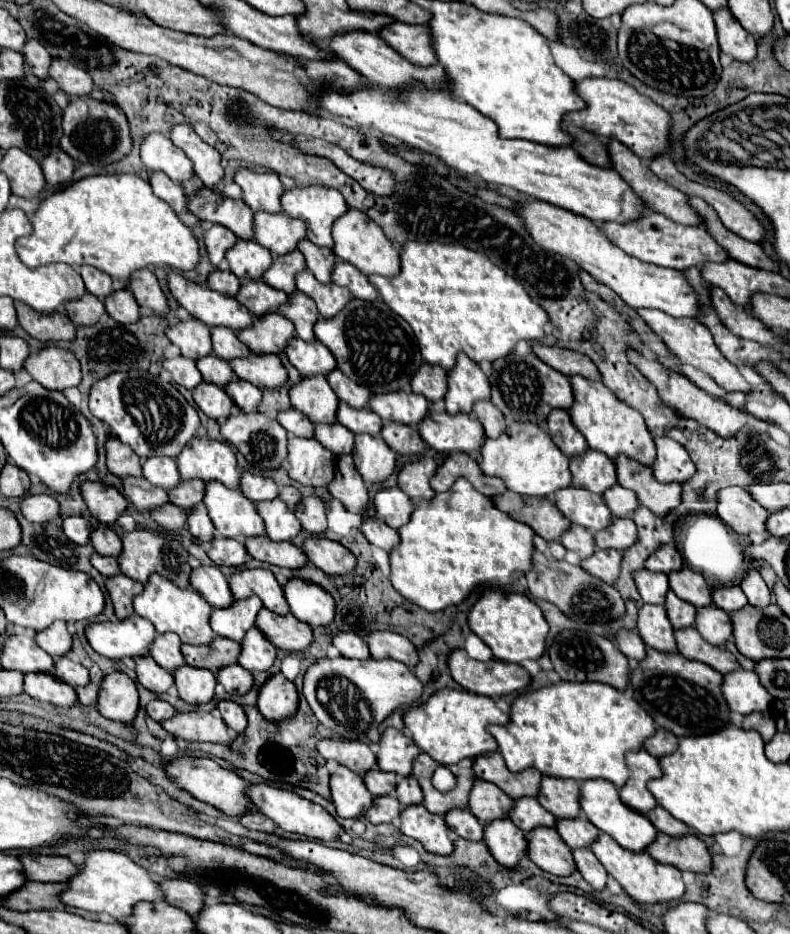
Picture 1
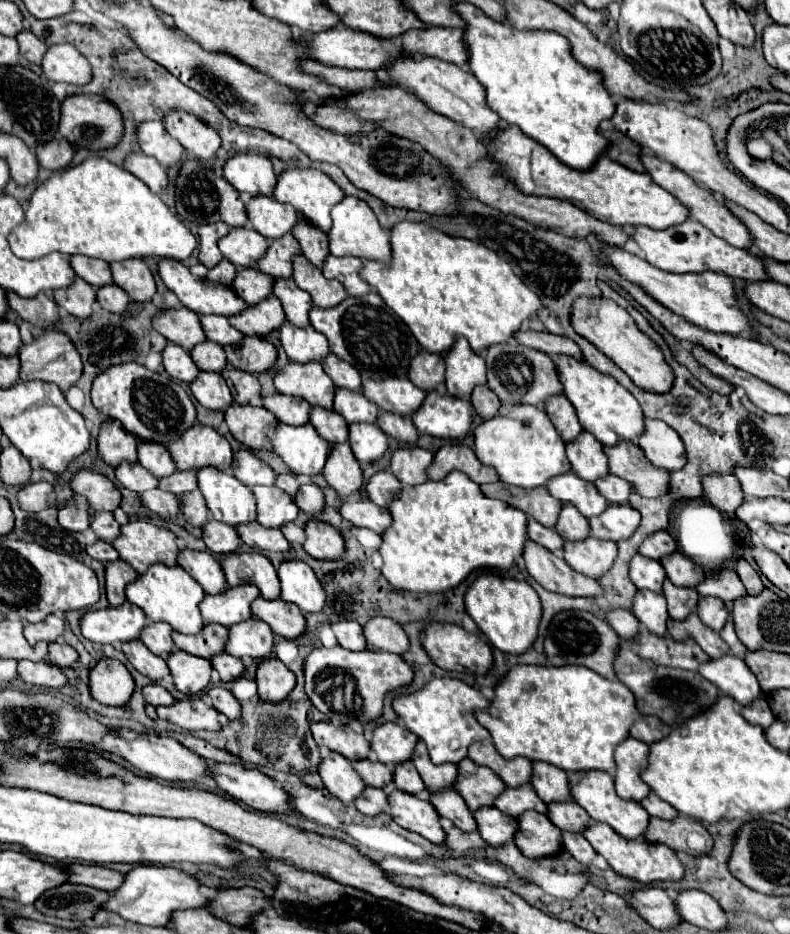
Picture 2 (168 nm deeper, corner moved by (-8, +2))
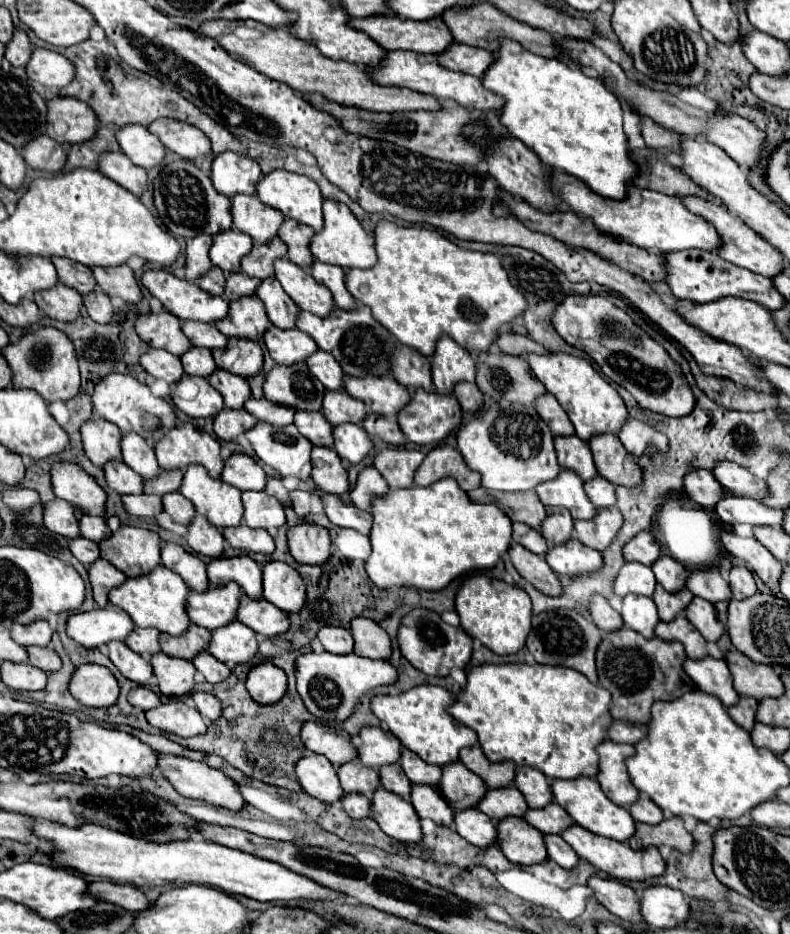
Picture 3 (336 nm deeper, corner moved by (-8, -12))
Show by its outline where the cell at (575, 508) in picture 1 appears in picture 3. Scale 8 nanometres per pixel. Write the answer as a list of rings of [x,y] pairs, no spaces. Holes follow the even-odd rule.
[[[562,470],[558,478],[538,484],[536,488],[538,498],[548,506],[564,506],[570,510],[574,520],[586,520],[594,518],[596,506],[586,498],[584,482],[574,470]]]

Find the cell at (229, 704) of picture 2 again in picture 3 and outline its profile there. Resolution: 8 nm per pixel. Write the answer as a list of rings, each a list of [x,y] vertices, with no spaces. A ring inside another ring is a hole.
[[[192,692],[190,698],[194,700],[198,712],[208,722],[214,722],[214,718],[218,718],[218,714],[220,714],[220,700],[214,694],[210,694],[210,692]]]

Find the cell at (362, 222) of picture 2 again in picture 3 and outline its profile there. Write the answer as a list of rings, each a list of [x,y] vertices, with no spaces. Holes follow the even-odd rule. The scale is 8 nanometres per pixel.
[[[324,200],[324,228],[314,234],[310,240],[310,252],[316,260],[322,260],[326,264],[334,264],[340,268],[370,268],[376,262],[374,254],[374,238],[364,232],[364,228],[358,224],[354,214],[350,214],[350,208],[342,202]]]

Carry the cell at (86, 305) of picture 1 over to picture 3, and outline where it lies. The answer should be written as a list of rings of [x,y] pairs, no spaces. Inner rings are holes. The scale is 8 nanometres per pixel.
[[[56,284],[50,290],[40,290],[34,294],[34,302],[46,316],[60,322],[74,322],[82,310],[82,296],[64,284]]]

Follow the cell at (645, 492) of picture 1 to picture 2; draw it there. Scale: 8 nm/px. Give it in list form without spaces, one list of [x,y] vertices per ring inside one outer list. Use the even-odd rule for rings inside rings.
[[[634,442],[616,444],[604,452],[610,460],[610,474],[628,480],[640,496],[660,498],[670,492],[670,472],[654,468]]]

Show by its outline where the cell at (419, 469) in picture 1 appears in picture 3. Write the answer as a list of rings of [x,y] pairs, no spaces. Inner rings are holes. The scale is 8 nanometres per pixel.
[[[384,448],[374,456],[374,468],[384,476],[390,488],[410,488],[414,484],[414,472],[422,460],[424,454],[420,450]]]

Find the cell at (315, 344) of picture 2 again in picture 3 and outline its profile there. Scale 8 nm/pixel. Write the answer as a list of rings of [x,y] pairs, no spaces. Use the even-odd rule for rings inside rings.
[[[270,326],[264,332],[264,344],[274,358],[276,364],[290,366],[294,362],[304,362],[312,352],[318,350],[316,342],[302,330],[282,330],[276,326]]]

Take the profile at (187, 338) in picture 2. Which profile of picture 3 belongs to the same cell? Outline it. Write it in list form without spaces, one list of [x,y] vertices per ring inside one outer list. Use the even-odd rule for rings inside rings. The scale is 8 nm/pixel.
[[[162,310],[158,314],[148,312],[148,314],[138,314],[136,316],[136,334],[152,348],[162,348],[168,350],[176,356],[182,356],[186,350],[192,348],[192,344],[188,342],[188,338],[182,334],[180,328],[180,320]]]

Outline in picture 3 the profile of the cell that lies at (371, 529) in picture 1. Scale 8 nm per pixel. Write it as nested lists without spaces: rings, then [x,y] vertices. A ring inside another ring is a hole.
[[[320,494],[320,500],[322,500],[322,506],[324,506],[324,512],[326,512],[328,520],[334,526],[354,528],[362,534],[370,532],[370,522],[372,522],[370,512],[358,510],[352,504],[344,504],[340,500],[340,496],[336,496],[336,494]]]

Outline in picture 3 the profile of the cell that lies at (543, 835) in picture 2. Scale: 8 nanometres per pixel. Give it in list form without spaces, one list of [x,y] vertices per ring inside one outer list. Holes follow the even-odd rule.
[[[502,818],[496,830],[496,844],[510,862],[520,866],[532,866],[546,858],[542,832],[528,826],[524,818]]]

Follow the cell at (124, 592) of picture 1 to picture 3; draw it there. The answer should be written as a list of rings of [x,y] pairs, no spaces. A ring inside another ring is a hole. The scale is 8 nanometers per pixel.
[[[98,558],[96,562],[90,564],[88,576],[90,576],[94,600],[100,608],[104,608],[108,604],[108,592],[126,580],[126,576],[118,568],[114,568],[110,562],[106,562],[102,558]]]

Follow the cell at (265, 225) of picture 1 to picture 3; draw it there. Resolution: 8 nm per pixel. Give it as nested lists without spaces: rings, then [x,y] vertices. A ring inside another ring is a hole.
[[[234,194],[230,202],[232,202],[230,204],[232,226],[252,236],[256,244],[270,242],[270,238],[278,234],[278,226],[284,220],[284,216],[278,210],[262,204],[256,196],[246,194]]]

